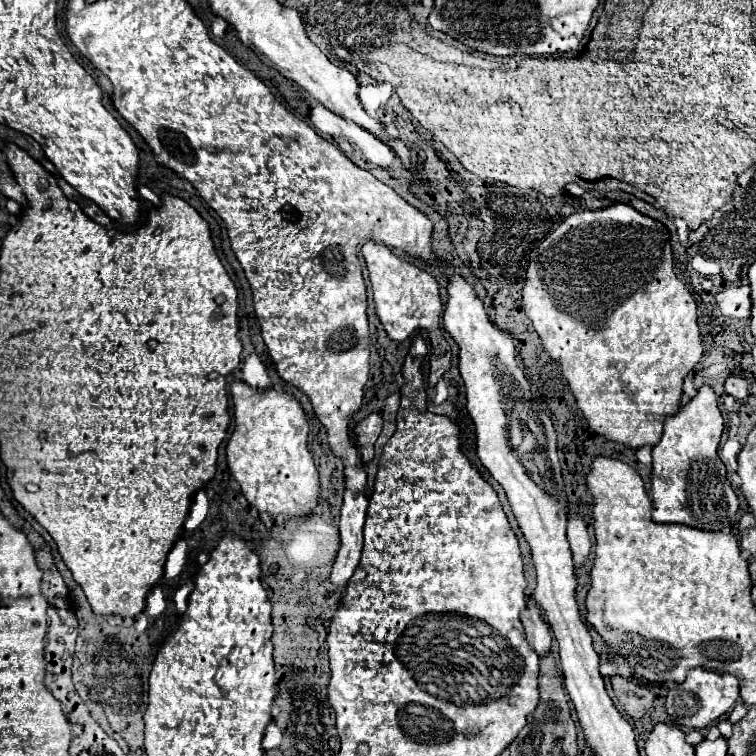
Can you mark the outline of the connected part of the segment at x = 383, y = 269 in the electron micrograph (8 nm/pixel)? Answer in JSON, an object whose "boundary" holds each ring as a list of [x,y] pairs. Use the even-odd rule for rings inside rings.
{"boundary":[[[372,240],[362,246],[362,256],[370,272],[376,314],[390,340],[404,342],[416,332],[416,312],[444,312],[438,282],[426,270],[398,258],[390,252],[390,248],[384,244],[374,244]]]}

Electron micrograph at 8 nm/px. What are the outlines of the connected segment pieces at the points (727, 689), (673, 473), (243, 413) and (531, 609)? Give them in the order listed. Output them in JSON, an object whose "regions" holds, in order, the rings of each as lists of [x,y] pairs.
{"regions":[[[[694,668],[686,682],[676,684],[666,696],[666,714],[676,722],[692,730],[704,730],[720,716],[728,714],[738,700],[738,680],[732,674],[718,674],[704,668]]],[[[702,386],[700,392],[680,408],[676,416],[666,418],[664,422],[664,434],[660,442],[652,448],[652,520],[660,524],[686,524],[698,530],[708,532],[720,532],[724,526],[728,526],[738,512],[738,496],[730,488],[730,482],[726,478],[726,468],[722,460],[718,458],[716,450],[720,444],[720,436],[724,430],[724,418],[716,404],[716,394],[710,386]]],[[[238,380],[232,382],[232,402],[236,430],[232,432],[232,438],[226,446],[226,458],[228,470],[240,484],[248,504],[254,506],[260,514],[266,512],[272,520],[276,520],[278,516],[282,516],[284,520],[294,520],[312,514],[312,510],[318,506],[320,482],[312,454],[308,450],[308,422],[302,406],[286,392],[276,392],[274,388],[254,390]]],[[[526,600],[526,610],[522,612],[522,624],[524,624],[526,638],[532,644],[532,648],[538,652],[538,656],[548,654],[552,644],[552,634],[534,600]]]]}

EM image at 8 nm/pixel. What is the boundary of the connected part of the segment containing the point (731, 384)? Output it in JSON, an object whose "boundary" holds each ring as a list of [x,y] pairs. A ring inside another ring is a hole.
{"boundary":[[[730,376],[730,378],[726,378],[724,390],[726,390],[726,394],[730,394],[730,396],[734,396],[734,398],[738,398],[738,400],[748,398],[748,384],[746,384],[746,380],[740,378],[740,376]]]}

